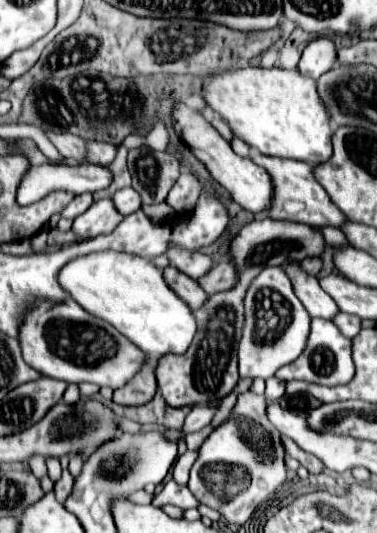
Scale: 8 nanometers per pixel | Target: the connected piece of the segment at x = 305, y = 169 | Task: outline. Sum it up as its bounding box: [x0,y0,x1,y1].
[251,151,345,227]

